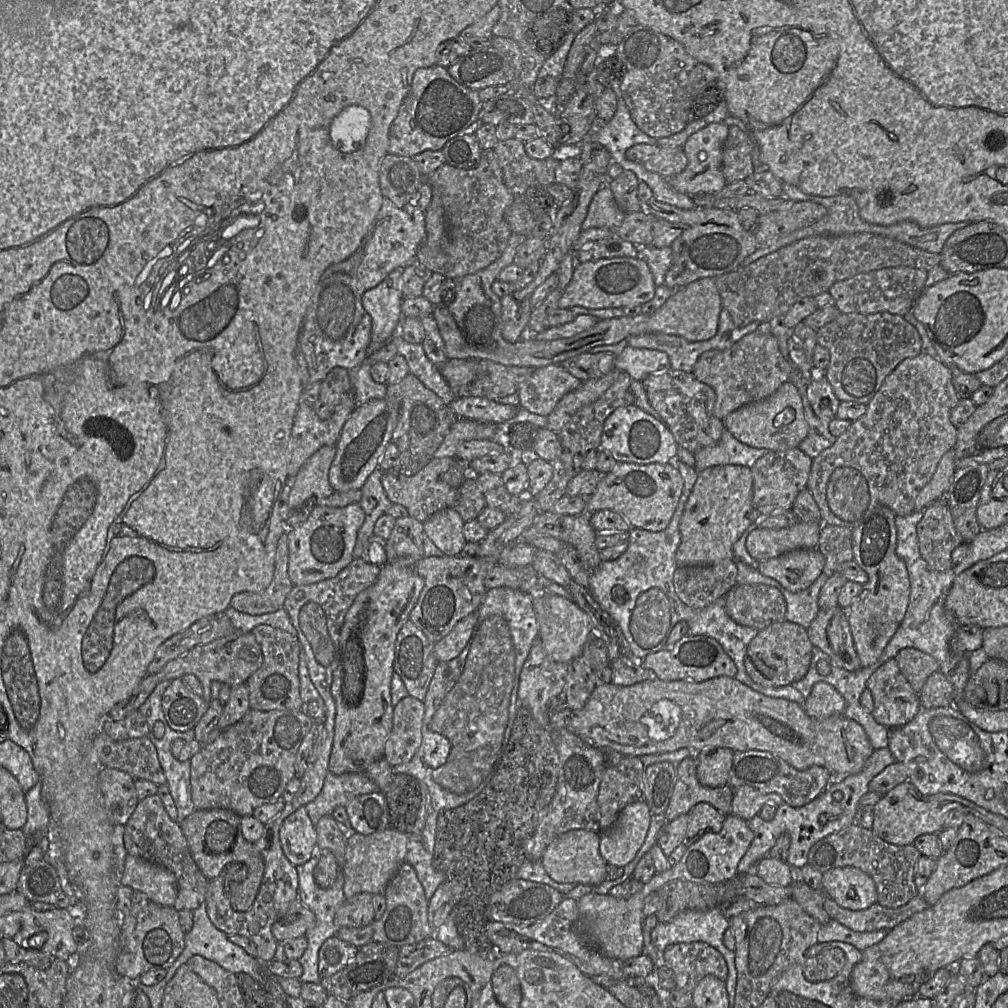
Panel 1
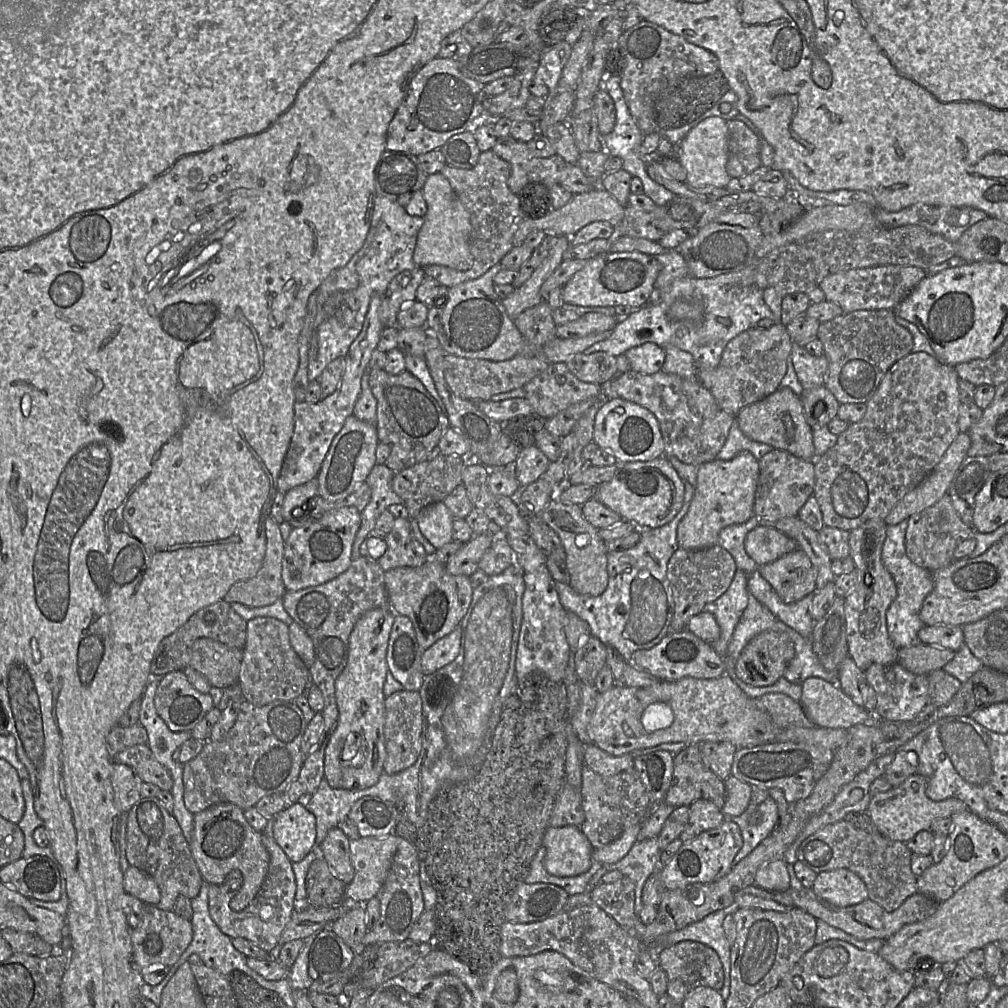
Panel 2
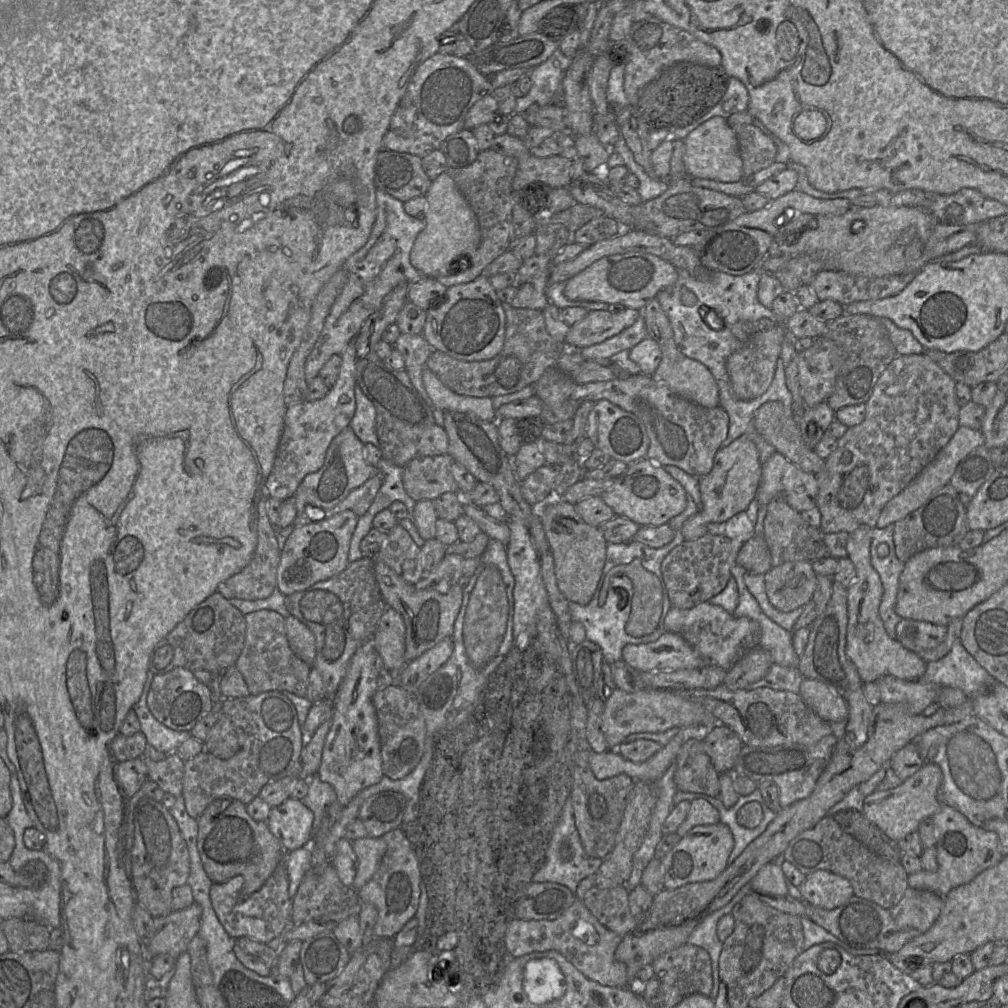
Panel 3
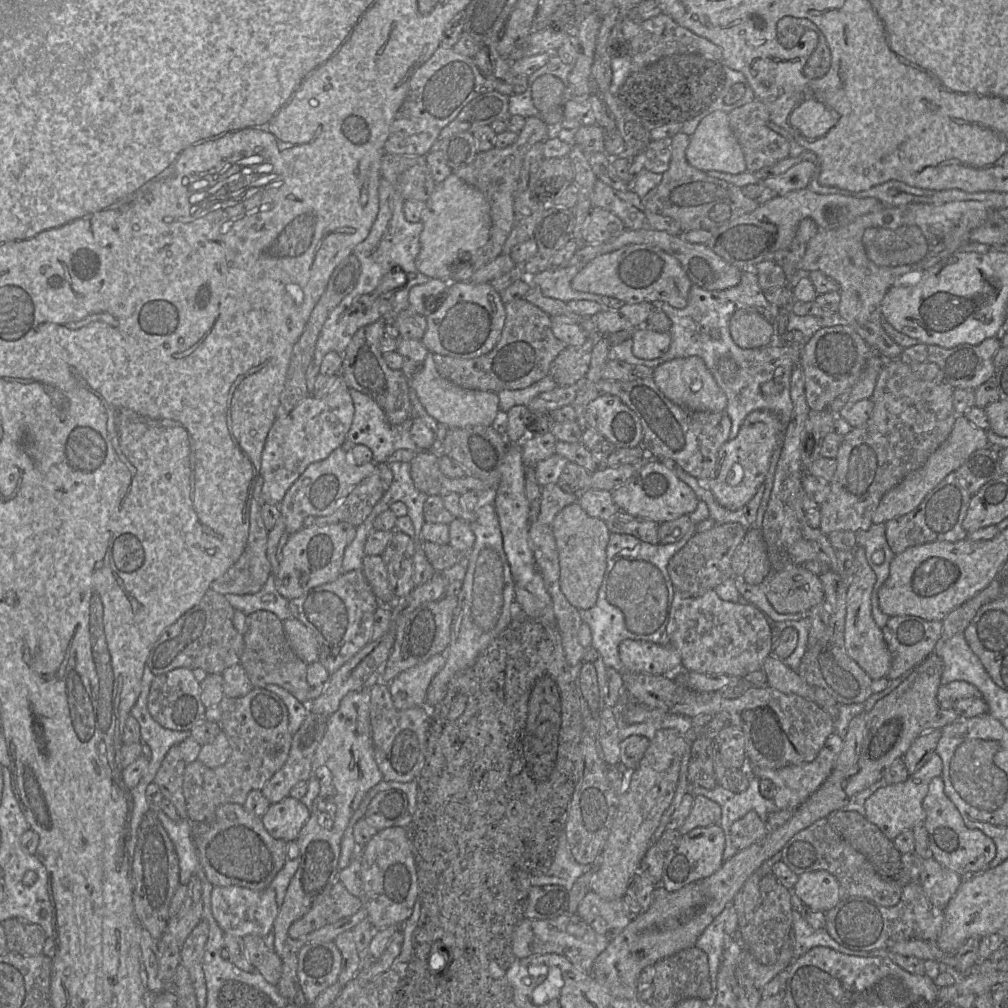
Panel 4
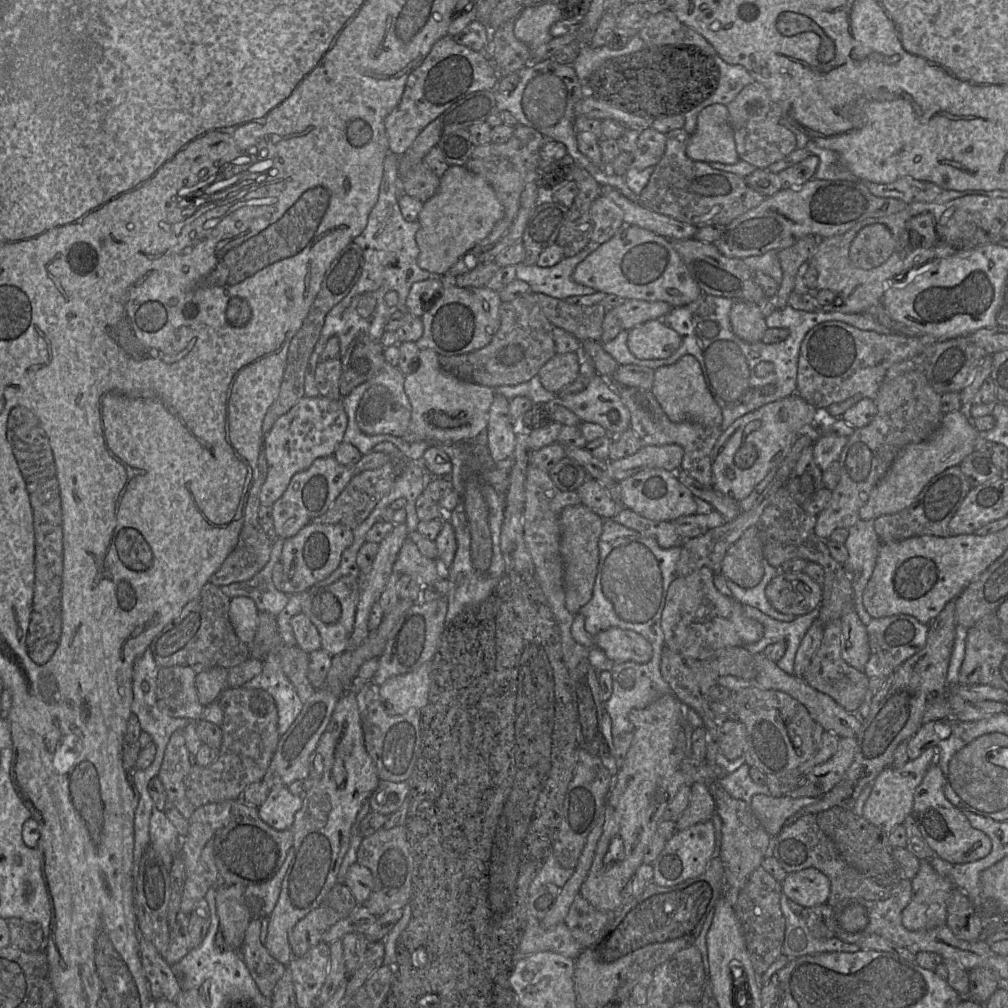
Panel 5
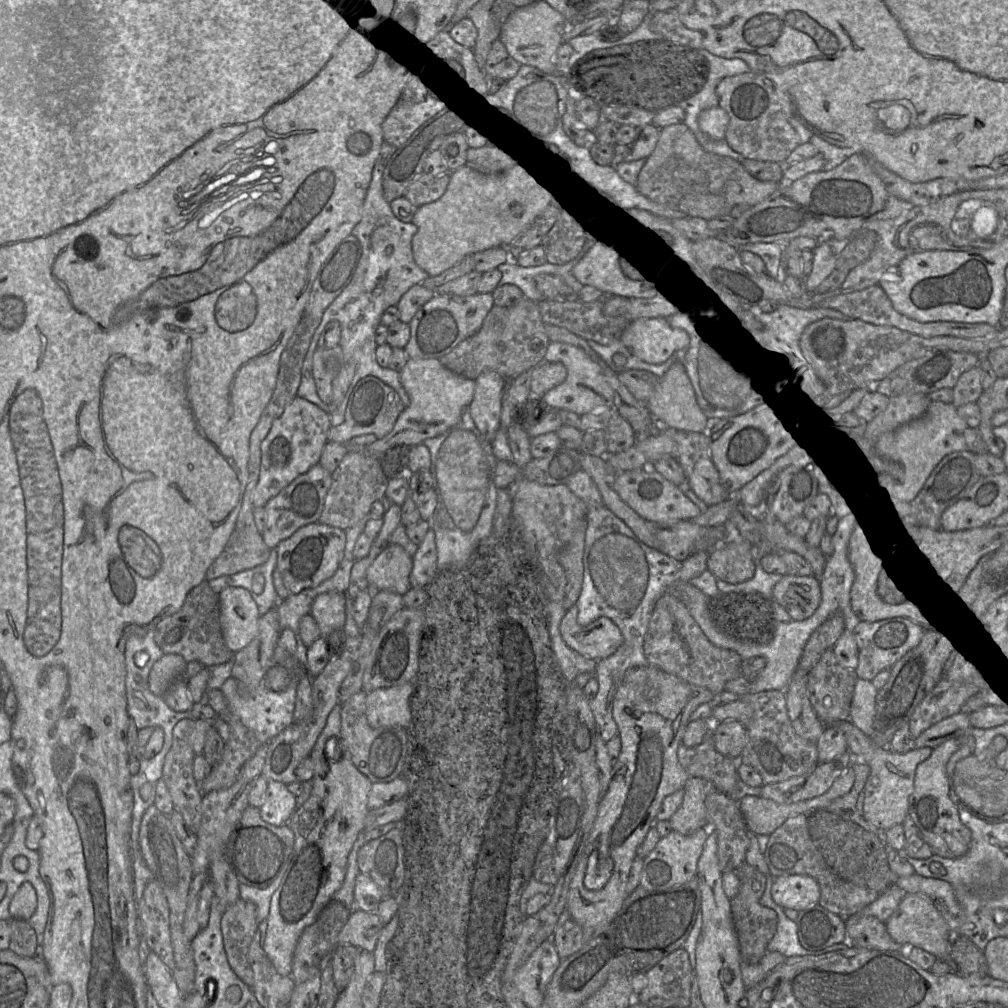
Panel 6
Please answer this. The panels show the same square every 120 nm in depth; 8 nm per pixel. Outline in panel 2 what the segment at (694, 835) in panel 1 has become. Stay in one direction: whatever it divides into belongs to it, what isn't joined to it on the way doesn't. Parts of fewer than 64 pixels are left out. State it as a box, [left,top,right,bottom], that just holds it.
[679,800,726,843]

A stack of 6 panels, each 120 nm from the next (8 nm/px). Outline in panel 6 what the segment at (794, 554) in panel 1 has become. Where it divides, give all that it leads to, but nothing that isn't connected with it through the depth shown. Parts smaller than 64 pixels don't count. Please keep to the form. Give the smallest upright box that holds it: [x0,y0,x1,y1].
[772,574,821,620]

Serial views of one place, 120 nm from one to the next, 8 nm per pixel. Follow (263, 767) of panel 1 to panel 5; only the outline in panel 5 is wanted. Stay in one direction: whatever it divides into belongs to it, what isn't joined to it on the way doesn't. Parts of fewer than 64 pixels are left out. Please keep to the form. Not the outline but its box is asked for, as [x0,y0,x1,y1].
[186,688,280,809]

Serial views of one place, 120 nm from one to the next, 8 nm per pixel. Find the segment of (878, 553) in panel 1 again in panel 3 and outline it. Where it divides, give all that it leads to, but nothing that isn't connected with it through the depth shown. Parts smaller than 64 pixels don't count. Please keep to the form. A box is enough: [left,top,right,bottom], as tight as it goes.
[846,525,927,683]

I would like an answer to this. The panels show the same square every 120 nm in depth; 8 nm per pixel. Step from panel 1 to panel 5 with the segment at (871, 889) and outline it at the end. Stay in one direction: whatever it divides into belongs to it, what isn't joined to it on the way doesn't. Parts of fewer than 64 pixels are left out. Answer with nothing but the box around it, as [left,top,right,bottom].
[781,868,830,908]

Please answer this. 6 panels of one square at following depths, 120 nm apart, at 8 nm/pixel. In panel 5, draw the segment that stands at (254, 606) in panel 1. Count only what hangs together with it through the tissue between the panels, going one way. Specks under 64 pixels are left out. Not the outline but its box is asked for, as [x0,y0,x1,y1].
[209,448,273,587]

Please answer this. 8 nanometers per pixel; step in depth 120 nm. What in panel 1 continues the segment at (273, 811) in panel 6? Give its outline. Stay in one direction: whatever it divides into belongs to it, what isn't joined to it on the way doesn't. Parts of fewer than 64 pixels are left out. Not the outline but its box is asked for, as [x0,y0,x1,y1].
[279,807,317,867]

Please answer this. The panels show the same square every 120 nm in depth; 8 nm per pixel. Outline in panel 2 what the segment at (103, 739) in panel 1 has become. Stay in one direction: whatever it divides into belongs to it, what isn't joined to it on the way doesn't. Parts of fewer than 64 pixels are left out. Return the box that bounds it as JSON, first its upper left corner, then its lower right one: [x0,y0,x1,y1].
[112,744,173,791]

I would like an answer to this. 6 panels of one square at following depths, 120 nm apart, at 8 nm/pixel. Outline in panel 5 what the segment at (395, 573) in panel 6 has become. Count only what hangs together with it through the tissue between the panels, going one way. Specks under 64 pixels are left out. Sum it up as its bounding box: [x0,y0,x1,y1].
[392,538,448,587]

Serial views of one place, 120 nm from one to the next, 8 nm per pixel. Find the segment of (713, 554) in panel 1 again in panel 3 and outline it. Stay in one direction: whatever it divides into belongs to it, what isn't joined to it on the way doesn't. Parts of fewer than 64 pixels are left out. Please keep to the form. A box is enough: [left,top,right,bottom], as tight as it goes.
[681,434,762,541]

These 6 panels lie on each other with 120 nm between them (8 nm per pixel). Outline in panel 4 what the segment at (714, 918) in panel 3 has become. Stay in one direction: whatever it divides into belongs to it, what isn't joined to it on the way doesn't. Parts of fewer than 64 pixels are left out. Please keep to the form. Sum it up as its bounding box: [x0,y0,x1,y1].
[695,904,730,996]

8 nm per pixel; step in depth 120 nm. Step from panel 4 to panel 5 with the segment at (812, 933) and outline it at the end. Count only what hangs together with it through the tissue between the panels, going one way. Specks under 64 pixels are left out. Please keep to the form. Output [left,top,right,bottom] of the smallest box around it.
[780,893,861,959]

